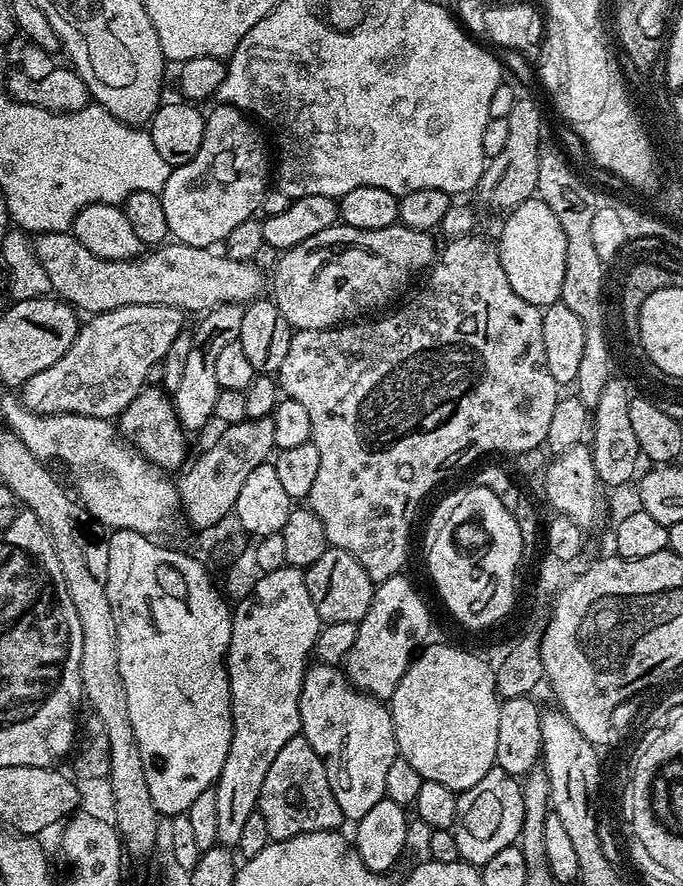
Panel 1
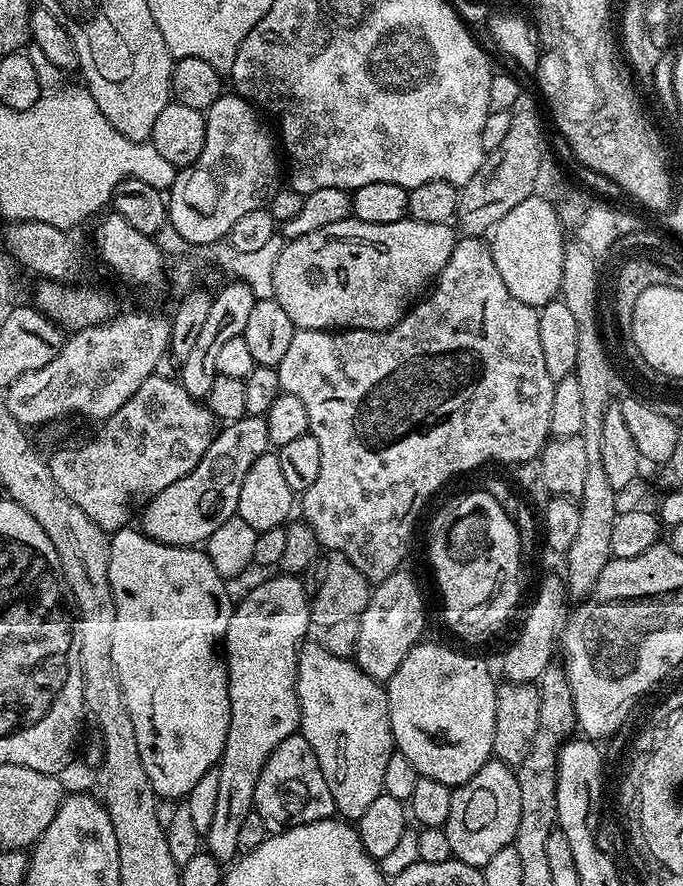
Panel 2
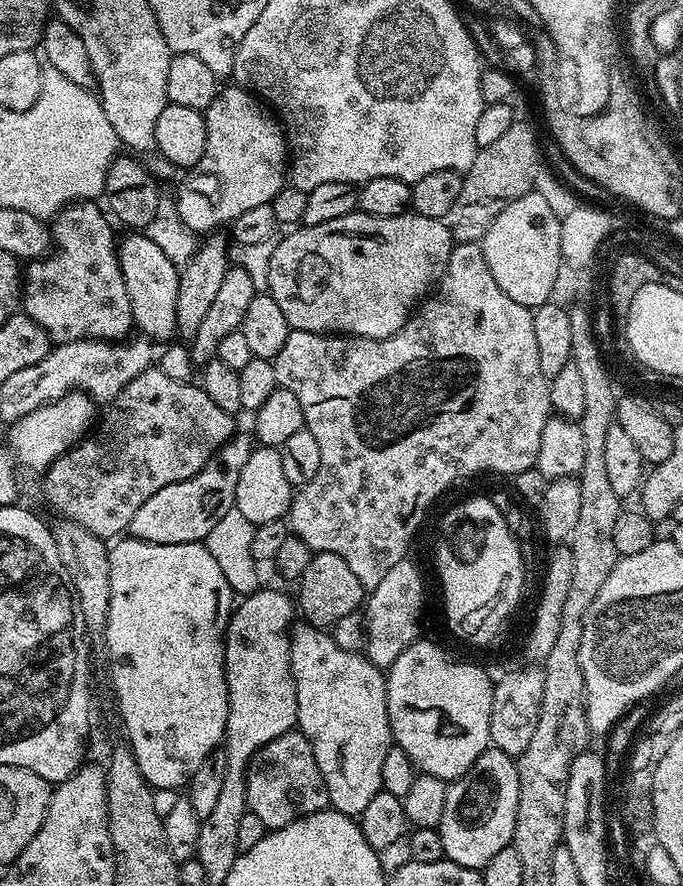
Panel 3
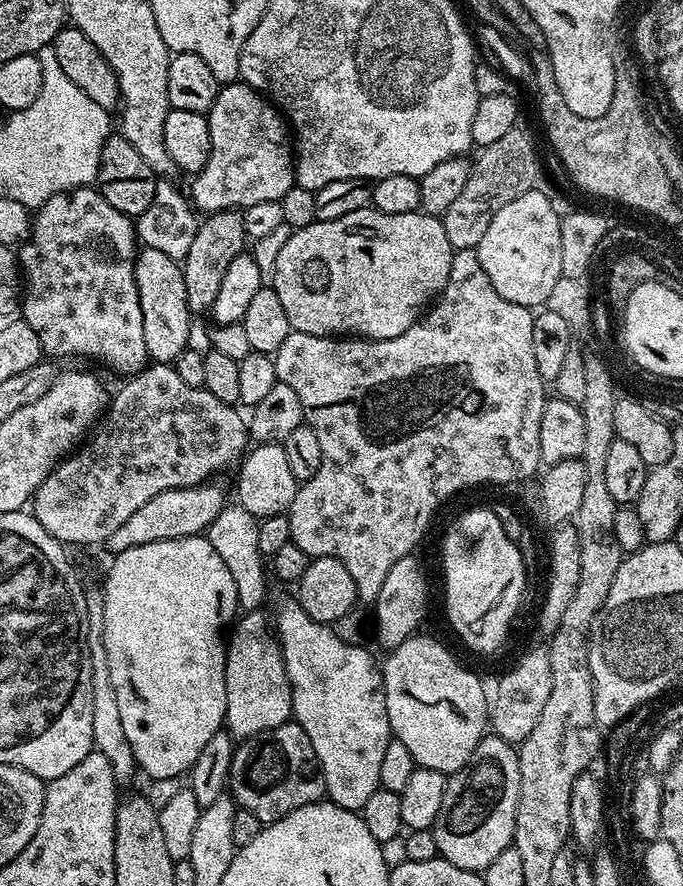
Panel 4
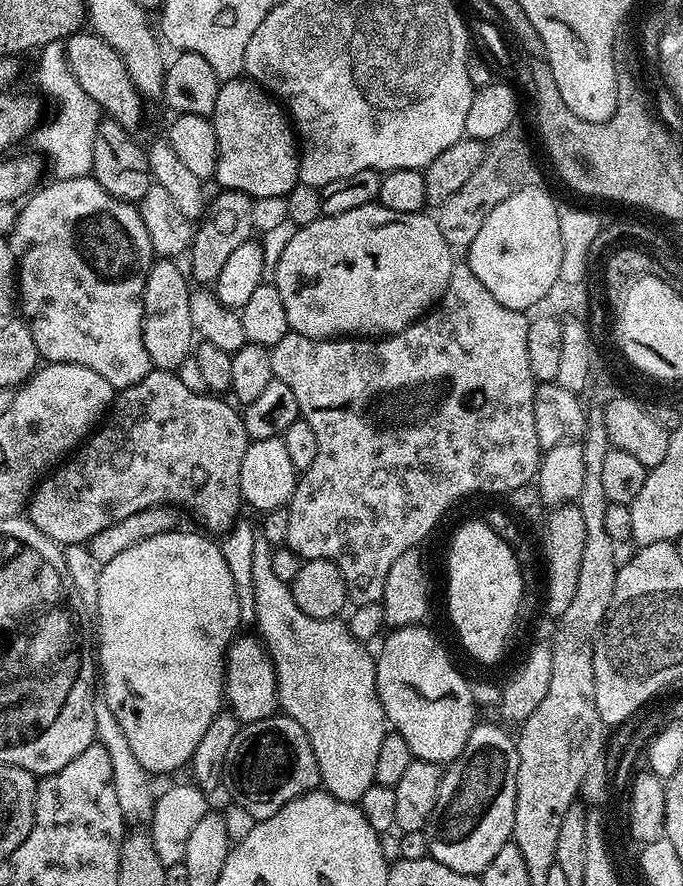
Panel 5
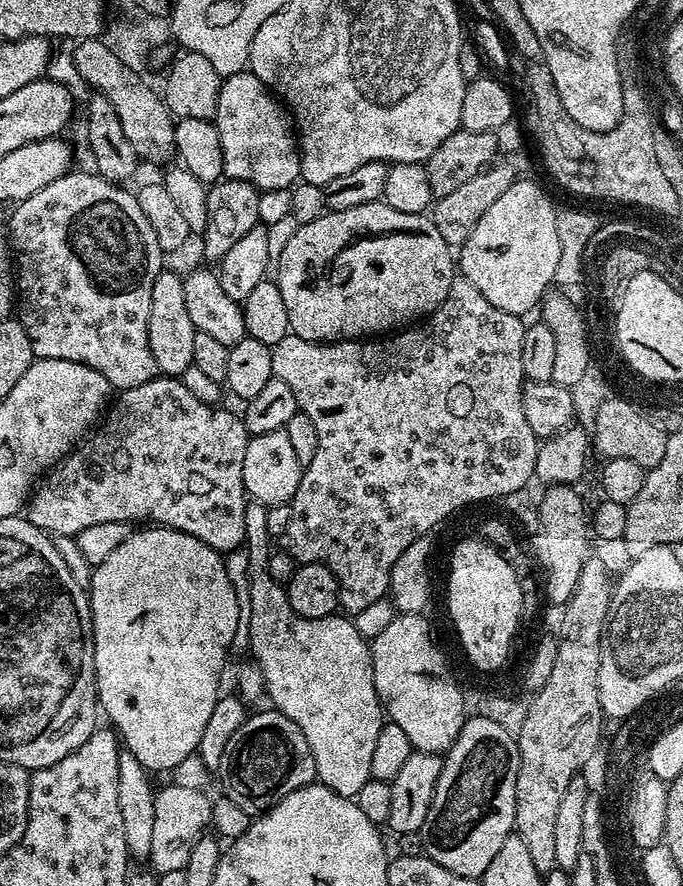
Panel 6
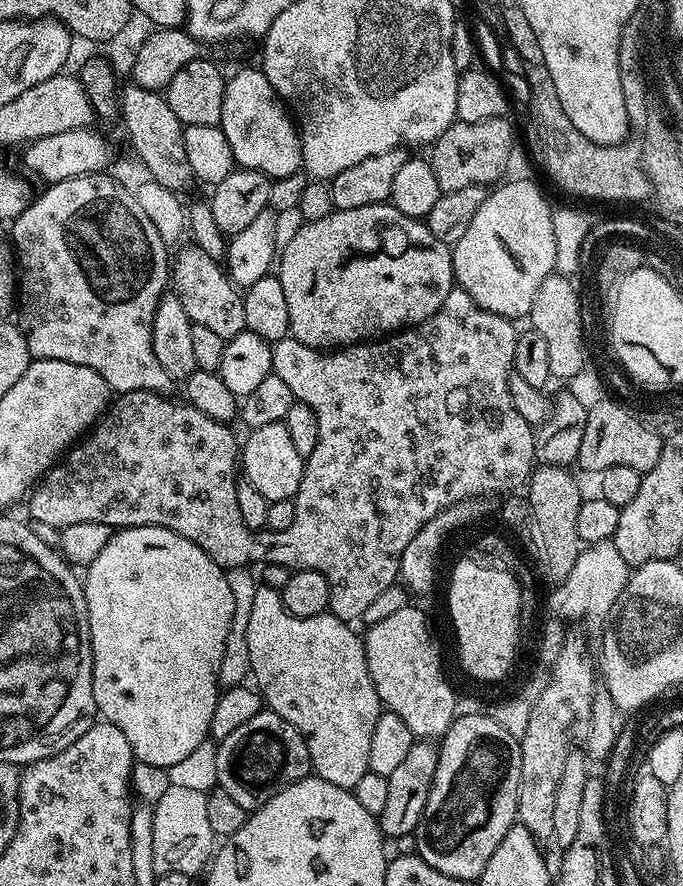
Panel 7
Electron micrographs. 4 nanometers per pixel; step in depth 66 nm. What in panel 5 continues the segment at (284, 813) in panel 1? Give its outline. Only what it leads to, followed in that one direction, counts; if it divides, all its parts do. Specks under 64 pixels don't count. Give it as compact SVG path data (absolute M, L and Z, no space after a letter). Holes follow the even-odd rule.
M283 714L243 725L238 734L234 734L234 742L230 742L230 750L226 754L224 784L232 795L231 799L238 806L246 806L246 810L250 810L258 822L278 814L278 810L294 798L317 791L321 787L320 771L314 758L314 746L310 746L310 738L306 738L306 730L302 730L294 718Z

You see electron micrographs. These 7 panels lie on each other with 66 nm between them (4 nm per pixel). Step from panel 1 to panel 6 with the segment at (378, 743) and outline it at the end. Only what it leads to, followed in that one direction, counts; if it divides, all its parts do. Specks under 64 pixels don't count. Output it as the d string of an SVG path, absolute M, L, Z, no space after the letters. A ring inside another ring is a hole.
M249 499L246 506L244 539L250 573L250 656L256 667L262 670L267 699L272 699L271 707L290 718L290 722L294 722L294 726L298 726L298 730L306 734L306 742L310 742L310 754L314 754L316 780L334 790L334 794L354 798L358 790L362 790L362 786L366 786L366 782L372 779L370 761L374 759L378 730L382 730L386 722L386 713L374 690L372 649L369 641L365 640L362 634L358 634L355 623L347 615L302 618L292 609L287 587L274 582L274 578L270 578L268 573L268 554L274 544L273 537L269 536L266 530L268 509L268 505L253 499Z

